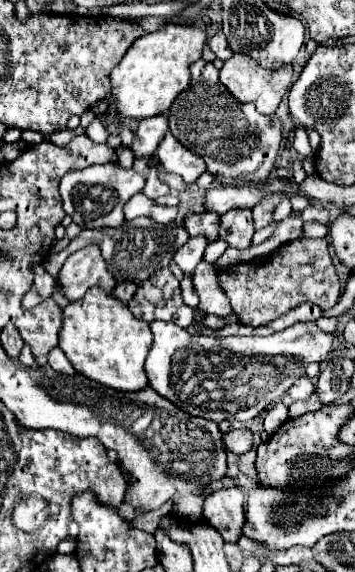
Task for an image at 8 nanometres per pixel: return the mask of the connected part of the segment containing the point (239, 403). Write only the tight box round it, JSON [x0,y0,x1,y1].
[146,322,332,424]

